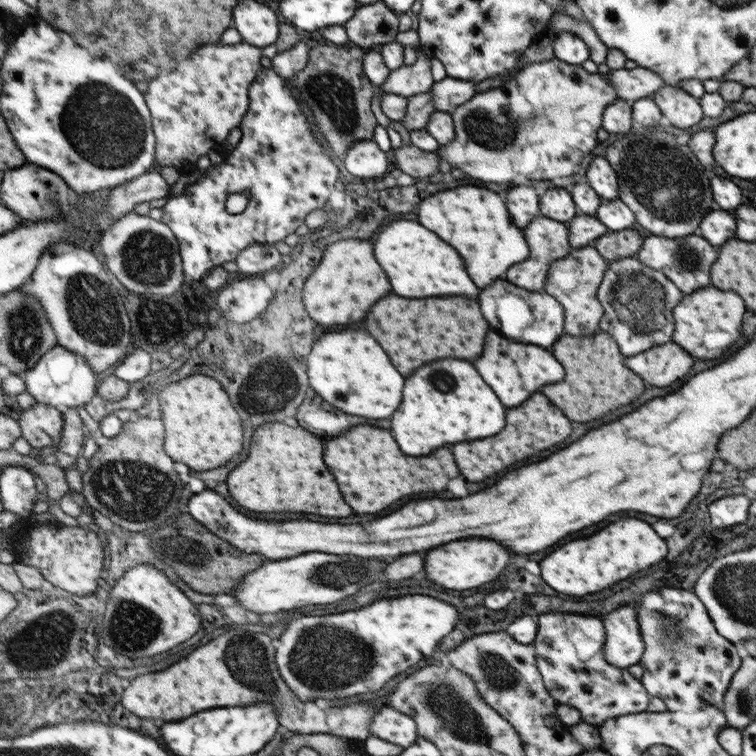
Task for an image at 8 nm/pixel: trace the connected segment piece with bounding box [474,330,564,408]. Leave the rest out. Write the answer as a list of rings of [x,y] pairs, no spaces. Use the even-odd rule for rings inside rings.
[[[494,330],[488,332],[484,352],[478,360],[474,360],[474,366],[480,372],[480,376],[486,380],[486,384],[490,384],[490,388],[496,392],[500,402],[508,408],[520,406],[538,388],[552,382],[560,382],[564,378],[562,364],[548,350],[538,348],[534,344],[510,342],[508,338],[500,336]]]

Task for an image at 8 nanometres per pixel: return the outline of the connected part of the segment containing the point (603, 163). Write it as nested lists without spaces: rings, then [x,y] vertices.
[[[597,156],[592,159],[586,176],[588,184],[595,190],[596,195],[601,200],[618,199],[618,175],[611,167],[609,160],[606,160],[606,157]]]

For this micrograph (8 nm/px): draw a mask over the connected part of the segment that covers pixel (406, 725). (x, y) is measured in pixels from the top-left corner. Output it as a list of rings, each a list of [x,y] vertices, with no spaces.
[[[388,704],[377,706],[370,725],[372,736],[391,742],[403,750],[417,741],[417,724],[413,718],[394,710]]]

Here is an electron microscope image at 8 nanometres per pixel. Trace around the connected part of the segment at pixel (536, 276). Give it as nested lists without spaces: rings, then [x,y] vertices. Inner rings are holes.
[[[536,218],[528,224],[528,228],[524,230],[526,242],[528,242],[530,256],[528,260],[524,260],[522,264],[514,264],[514,268],[510,268],[506,272],[506,280],[520,288],[529,291],[544,291],[546,277],[549,274],[549,268],[553,260],[561,259],[570,252],[569,230],[567,224],[560,224],[556,220],[549,218]]]

